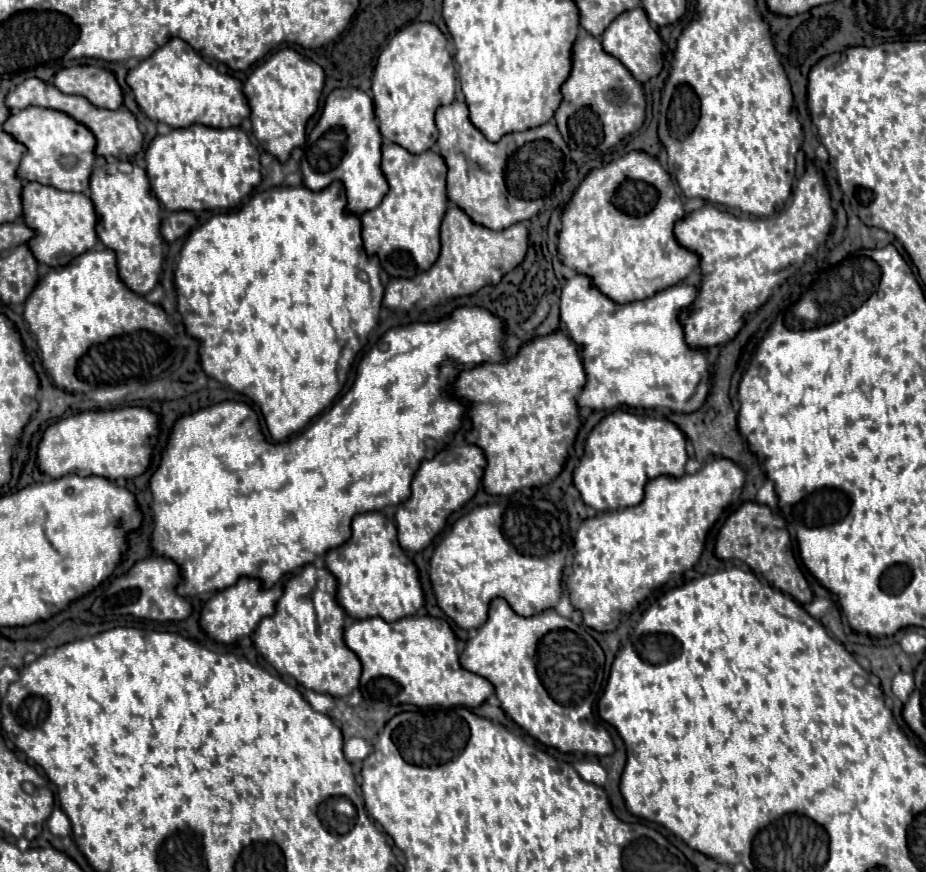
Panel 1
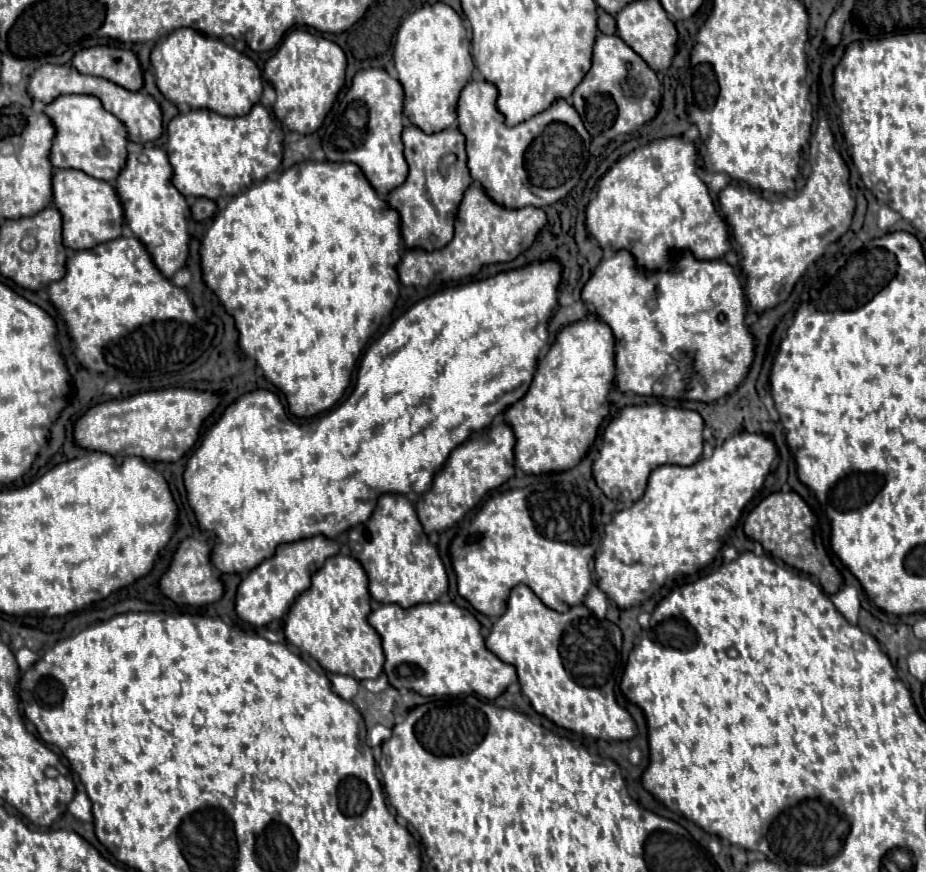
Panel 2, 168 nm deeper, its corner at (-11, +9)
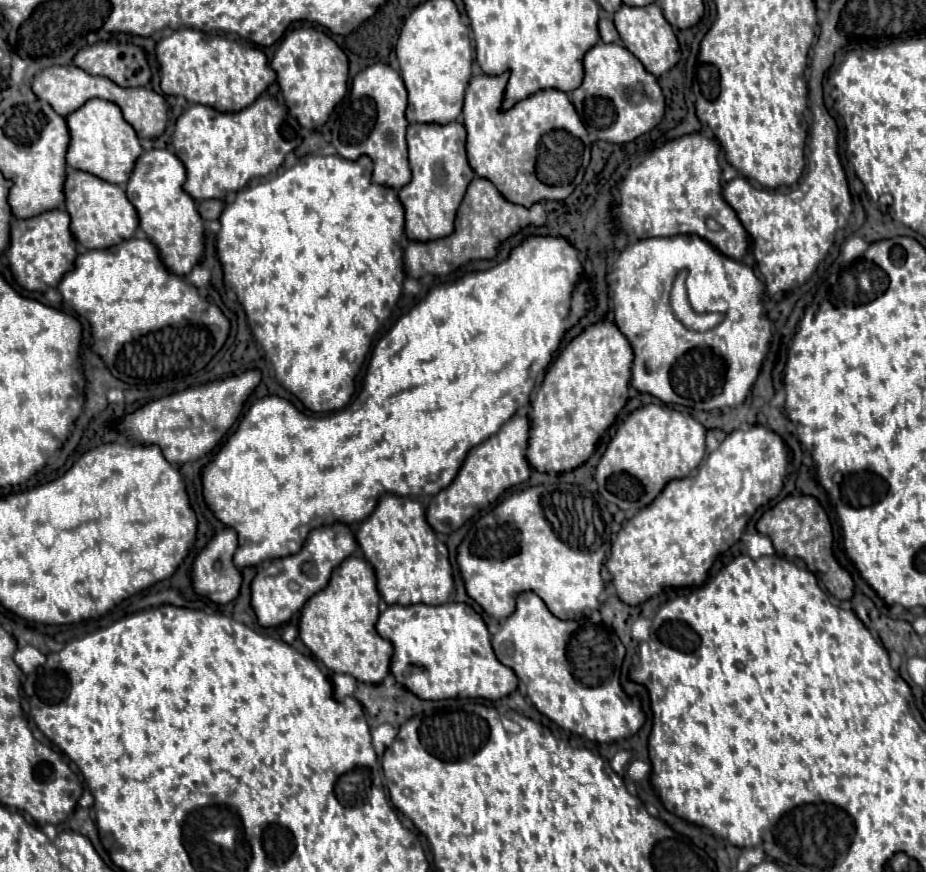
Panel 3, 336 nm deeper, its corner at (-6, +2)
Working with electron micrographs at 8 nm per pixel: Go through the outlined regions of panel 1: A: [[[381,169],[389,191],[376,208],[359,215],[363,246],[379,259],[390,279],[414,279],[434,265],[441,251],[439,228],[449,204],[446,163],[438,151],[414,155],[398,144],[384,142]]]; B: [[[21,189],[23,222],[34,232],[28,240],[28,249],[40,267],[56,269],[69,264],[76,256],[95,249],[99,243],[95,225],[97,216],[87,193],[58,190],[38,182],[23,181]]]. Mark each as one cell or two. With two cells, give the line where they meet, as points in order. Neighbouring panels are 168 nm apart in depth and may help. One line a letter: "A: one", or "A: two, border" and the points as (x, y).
A: one
B: one

